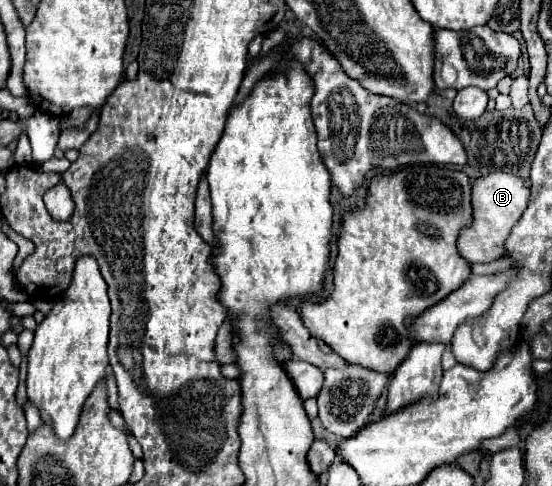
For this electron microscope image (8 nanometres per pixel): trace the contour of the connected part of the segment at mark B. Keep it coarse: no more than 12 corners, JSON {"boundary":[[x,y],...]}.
{"boundary":[[514,174],[472,184],[474,218],[458,238],[468,264],[502,258],[530,190]]}

